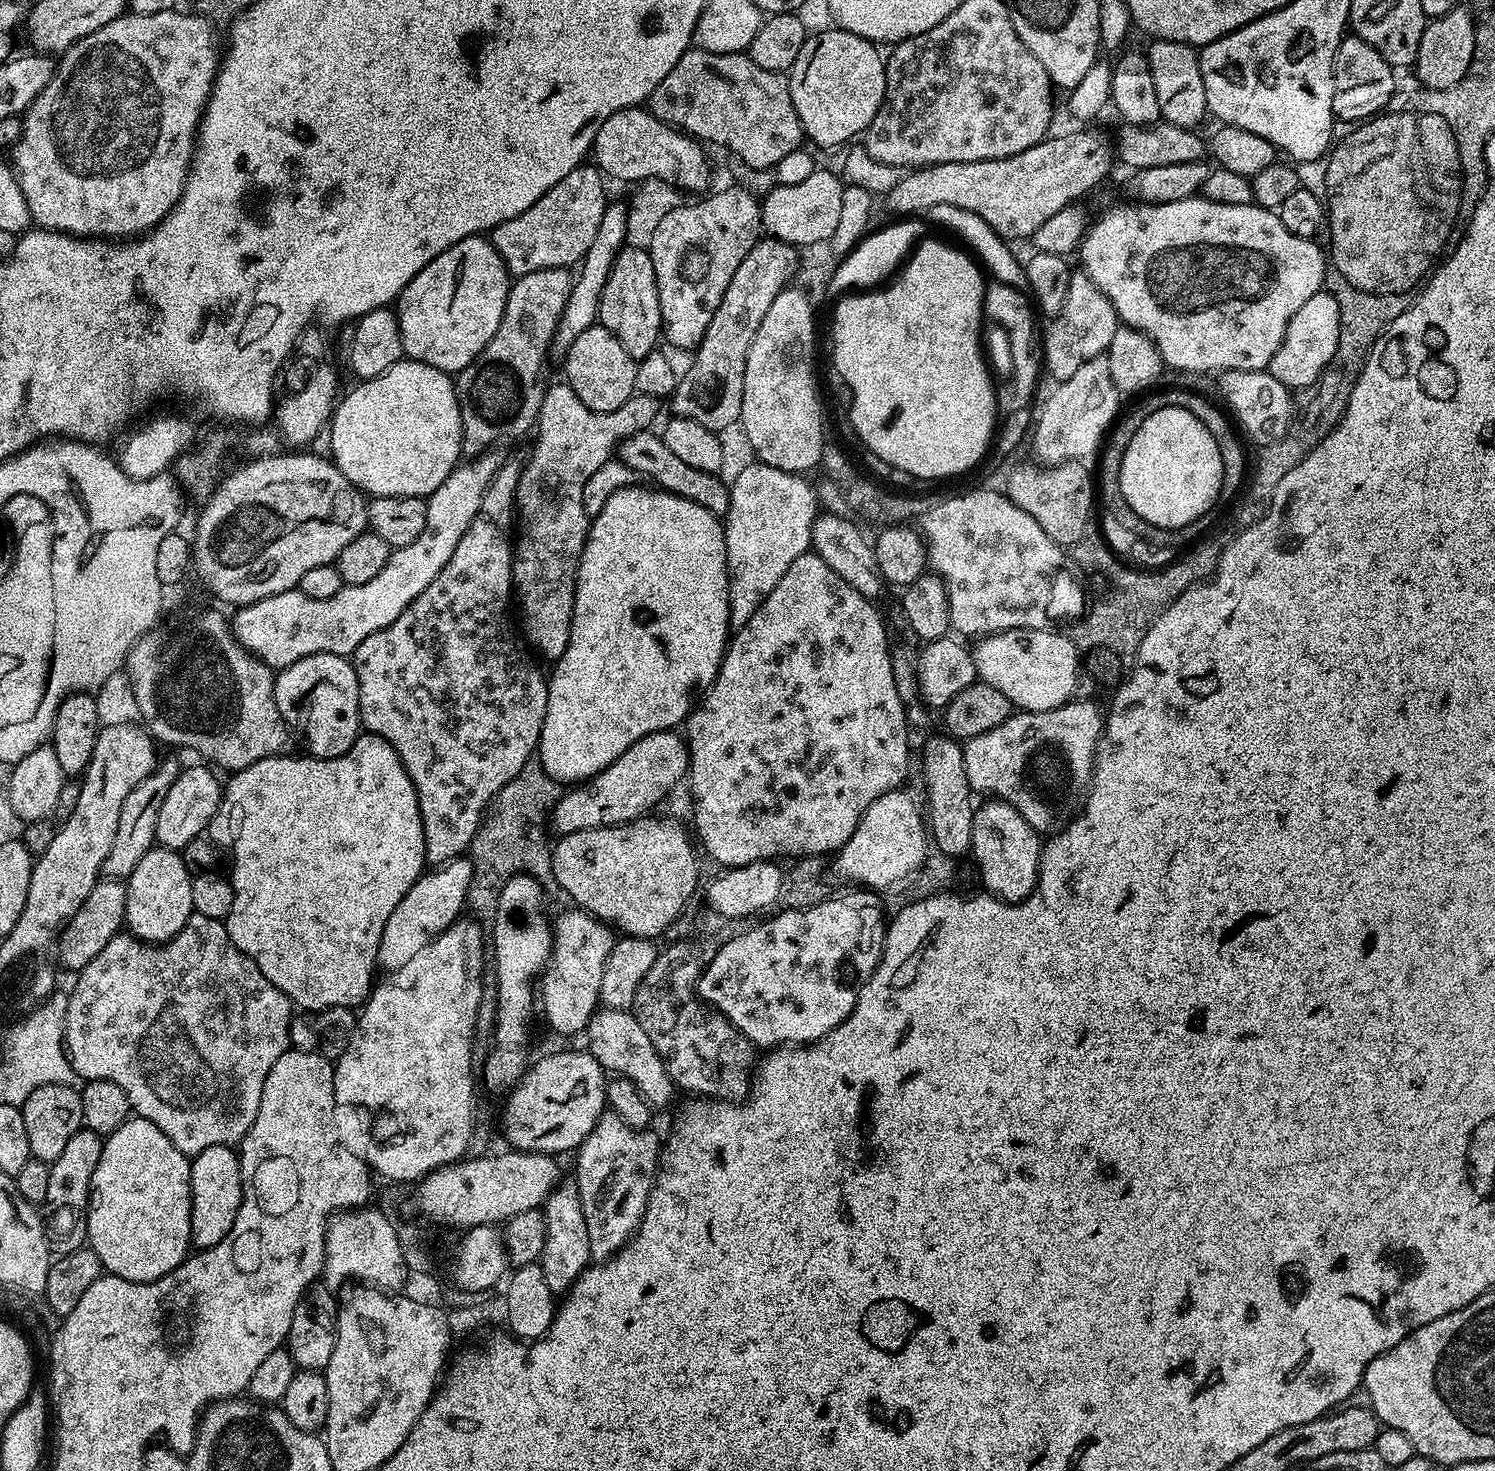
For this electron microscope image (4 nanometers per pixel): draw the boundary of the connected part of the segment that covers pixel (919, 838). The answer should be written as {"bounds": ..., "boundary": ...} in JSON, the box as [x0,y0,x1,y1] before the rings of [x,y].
{"bounds":[836,790,930,890],"boundary":[[[897,790],[882,794],[882,798],[866,809],[854,834],[839,849],[836,868],[846,879],[857,880],[860,883],[857,885],[881,890],[906,879],[923,860],[925,863],[929,852],[930,840],[921,809],[920,812],[916,809],[915,802],[904,790]]]}

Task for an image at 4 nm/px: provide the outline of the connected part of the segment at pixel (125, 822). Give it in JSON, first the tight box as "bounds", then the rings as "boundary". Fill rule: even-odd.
{"bounds":[102,759,182,881],"boundary":[[[161,759],[156,765],[155,772],[151,772],[145,780],[138,782],[138,786],[134,786],[134,790],[130,790],[130,794],[126,794],[126,802],[122,802],[122,814],[118,814],[118,830],[114,830],[114,843],[110,846],[110,854],[106,854],[106,862],[102,869],[103,875],[107,879],[127,881],[134,866],[138,866],[138,862],[142,862],[142,858],[146,858],[146,854],[154,847],[156,827],[158,826],[158,810],[162,810],[162,802],[166,798],[166,794],[170,794],[170,786],[174,786],[181,771],[182,764],[179,764],[178,761]]]}

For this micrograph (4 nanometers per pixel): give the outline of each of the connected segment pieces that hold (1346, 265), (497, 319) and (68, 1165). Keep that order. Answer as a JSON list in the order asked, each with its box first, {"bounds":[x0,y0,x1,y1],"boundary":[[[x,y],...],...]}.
[{"bounds":[1326,110,1462,295],"boundary":[[[1388,110],[1370,120],[1357,123],[1353,128],[1356,129],[1340,145],[1337,143],[1326,156],[1326,236],[1328,232],[1328,240],[1332,243],[1332,252],[1330,248],[1331,267],[1336,268],[1338,274],[1342,274],[1344,283],[1363,292],[1378,295],[1412,292],[1433,271],[1434,265],[1437,263],[1436,255],[1440,251],[1443,253],[1449,247],[1448,239],[1452,236],[1452,227],[1455,226],[1456,220],[1461,219],[1459,204],[1462,182],[1456,184],[1456,160],[1460,157],[1458,145],[1452,144],[1452,136],[1448,136],[1448,128],[1444,128],[1444,124],[1440,124],[1440,120],[1436,120],[1436,116],[1424,116],[1423,114],[1421,116],[1409,116],[1409,114],[1402,116],[1398,110]]]},{"bounds":[394,235,510,374],"boundary":[[[483,235],[462,238],[450,250],[442,250],[438,258],[434,258],[400,292],[394,304],[394,311],[400,323],[404,356],[409,360],[417,360],[426,366],[434,366],[449,374],[459,374],[494,338],[494,330],[502,322],[502,314],[506,310],[506,298],[510,287],[510,277],[498,250],[491,239]]]},{"bounds":[43,1128,105,1256],"boundary":[[[79,1128],[50,1166],[50,1187],[46,1190],[43,1207],[48,1208],[48,1246],[56,1256],[65,1256],[85,1247],[88,1238],[88,1198],[92,1191],[94,1166],[98,1166],[98,1158],[102,1158],[104,1142],[105,1137],[99,1136],[94,1130]]]}]

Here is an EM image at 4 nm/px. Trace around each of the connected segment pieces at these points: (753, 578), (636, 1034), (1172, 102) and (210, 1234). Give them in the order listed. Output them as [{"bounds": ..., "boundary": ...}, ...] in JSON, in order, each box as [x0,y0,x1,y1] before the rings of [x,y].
[{"bounds":[722,462,818,629],"boundary":[[[755,462],[729,487],[730,506],[722,523],[728,563],[728,622],[733,629],[746,626],[754,618],[754,610],[766,602],[794,558],[811,549],[818,501],[815,487],[804,480],[807,479],[803,475]]]},{"bounds":[587,1007,674,1110],"boundary":[[[601,1007],[590,1018],[587,1036],[587,1051],[602,1065],[605,1073],[630,1078],[653,1109],[660,1110],[671,1102],[672,1092],[674,1093],[672,1077],[658,1050],[654,1050],[650,1038],[646,1038],[646,1030],[642,1030],[638,1018],[631,1011]]]},{"bounds":[1146,39,1209,129],"boundary":[[[1153,39],[1146,48],[1150,74],[1154,74],[1154,90],[1158,94],[1158,110],[1165,124],[1199,129],[1204,116],[1209,115],[1206,86],[1202,83],[1200,53],[1191,44],[1173,40]]]},{"bounds":[190,1144,244,1249],"boundary":[[[226,1144],[210,1146],[197,1156],[191,1157],[190,1163],[192,1165],[190,1170],[192,1243],[197,1249],[218,1246],[218,1242],[222,1242],[222,1238],[230,1234],[230,1226],[234,1226],[234,1218],[238,1218],[238,1210],[244,1200],[244,1183],[237,1149]]]}]

